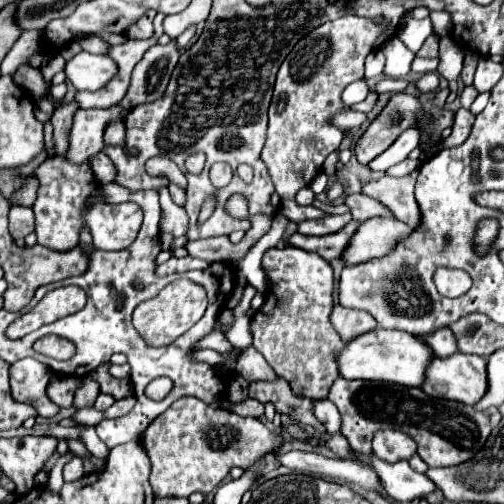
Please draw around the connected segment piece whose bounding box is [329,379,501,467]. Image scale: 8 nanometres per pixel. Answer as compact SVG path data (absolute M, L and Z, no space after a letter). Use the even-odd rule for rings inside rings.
M337 379L329 391L329 399L343 415L341 433L349 439L351 449L371 455L371 435L375 435L375 431L399 429L415 439L419 455L429 467L455 467L469 461L501 421L497 407L491 407L489 411L475 411L469 405L433 399L417 387L403 387L395 383Z

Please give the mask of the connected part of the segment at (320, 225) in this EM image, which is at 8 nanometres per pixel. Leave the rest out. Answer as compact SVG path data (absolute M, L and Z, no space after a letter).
M345 213L345 215L327 215L323 219L299 223L299 233L303 233L303 235L329 235L329 233L335 233L335 231L343 229L349 221L351 221L349 213Z

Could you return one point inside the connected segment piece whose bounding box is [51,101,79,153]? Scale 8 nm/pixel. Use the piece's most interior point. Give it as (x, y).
(62, 116)

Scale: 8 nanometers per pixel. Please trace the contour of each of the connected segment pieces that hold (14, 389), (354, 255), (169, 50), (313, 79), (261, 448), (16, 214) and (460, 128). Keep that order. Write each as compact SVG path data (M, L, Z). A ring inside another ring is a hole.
M33 357L21 359L11 365L11 393L21 403L37 407L41 417L55 417L59 407L47 399L47 384L52 372Z
M387 217L367 219L355 231L347 251L343 253L343 261L347 265L349 263L355 265L389 255L397 247L399 239L405 239L407 235L411 235L411 231L413 231L411 227L399 223L397 219L387 219Z
M171 41L169 45L151 47L135 65L129 91L121 101L121 107L133 109L137 105L153 103L155 99L159 99L167 89L177 59L179 51L175 47L175 41Z
M345 15L307 33L281 63L269 107L267 143L261 153L279 195L295 197L303 187L309 187L327 155L341 145L341 131L331 119L345 109L341 93L349 83L363 79L365 57L375 49L373 45L385 29L385 17L375 21Z
M181 397L149 425L143 433L143 445L153 465L149 483L155 497L189 497L197 491L209 495L227 477L231 467L247 469L259 457L278 449L281 437L255 417L211 409L197 397ZM227 431L235 431L229 443Z
M11 207L9 211L9 231L13 239L27 237L29 233L35 231L35 215L27 207Z
M461 107L455 113L455 121L453 121L453 127L451 127L451 135L447 139L441 139L441 145L437 145L437 151L443 151L443 149L449 149L449 147L461 145L467 139L473 121L475 121L475 115L471 115L469 109L463 109Z

